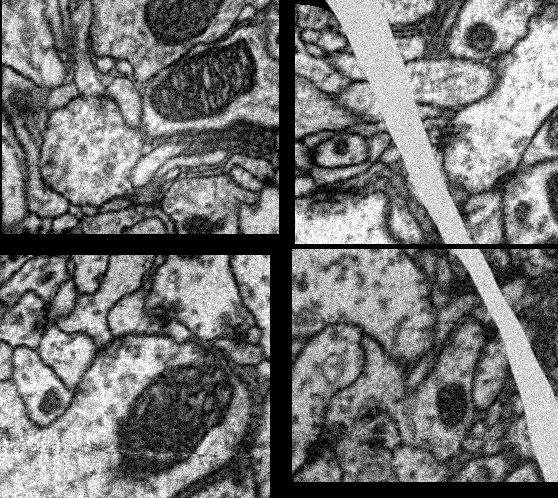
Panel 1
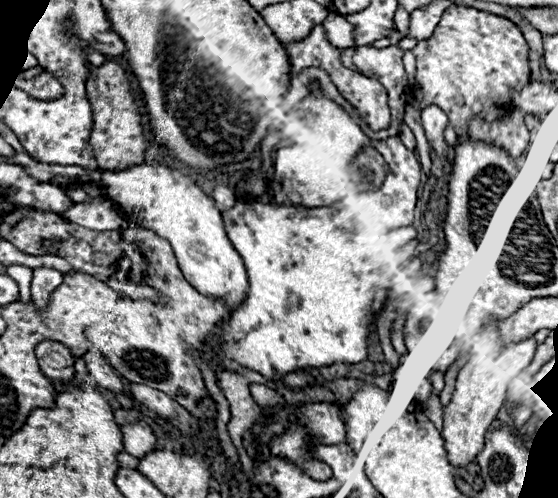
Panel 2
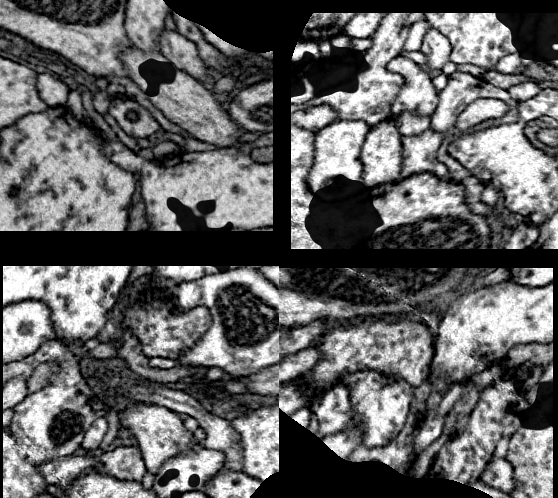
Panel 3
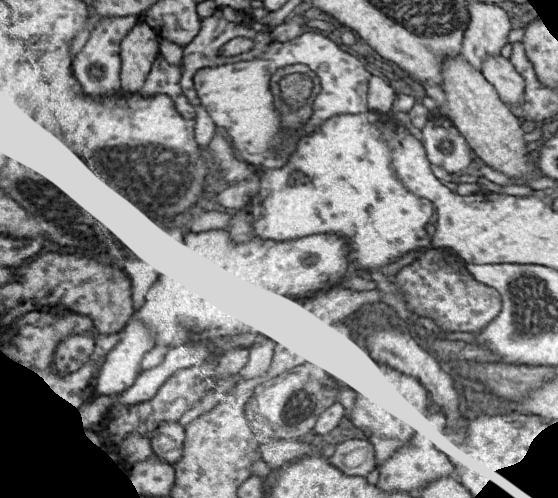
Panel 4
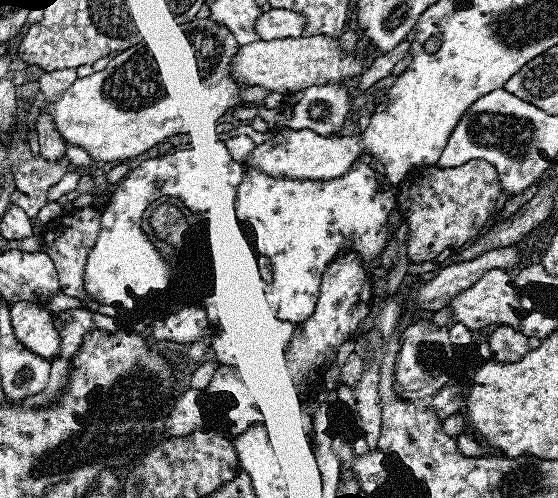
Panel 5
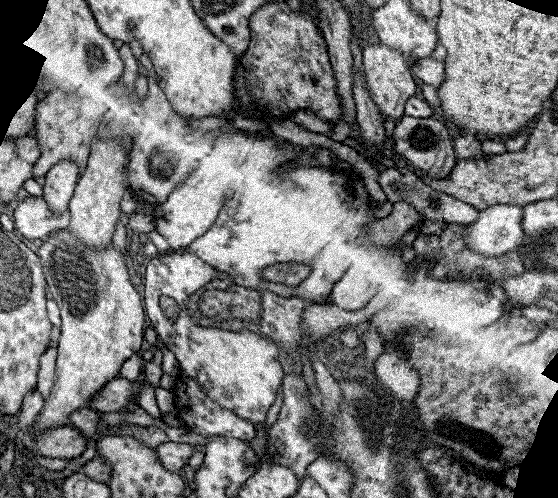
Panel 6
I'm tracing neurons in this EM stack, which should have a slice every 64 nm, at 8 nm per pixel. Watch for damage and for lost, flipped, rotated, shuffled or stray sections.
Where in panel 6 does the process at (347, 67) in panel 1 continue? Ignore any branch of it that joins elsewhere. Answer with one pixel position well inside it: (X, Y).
(58, 189)

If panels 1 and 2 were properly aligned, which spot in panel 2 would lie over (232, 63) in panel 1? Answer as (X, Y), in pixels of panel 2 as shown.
(533, 268)

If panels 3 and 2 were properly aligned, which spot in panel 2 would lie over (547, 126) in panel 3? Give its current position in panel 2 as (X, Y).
(377, 169)

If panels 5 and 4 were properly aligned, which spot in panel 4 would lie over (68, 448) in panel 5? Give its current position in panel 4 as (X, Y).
(45, 189)

